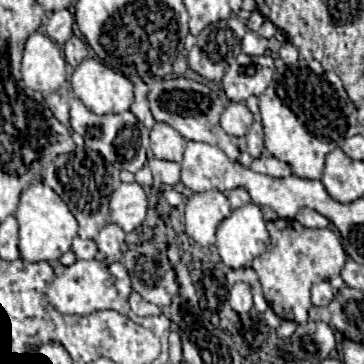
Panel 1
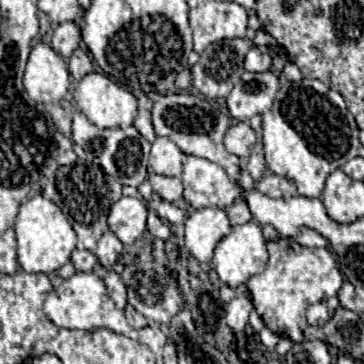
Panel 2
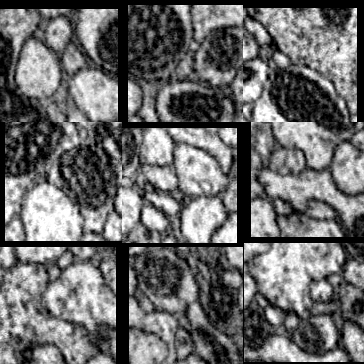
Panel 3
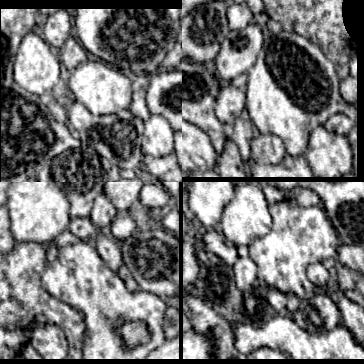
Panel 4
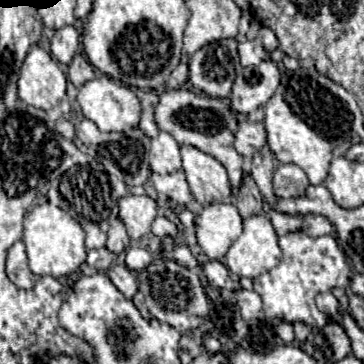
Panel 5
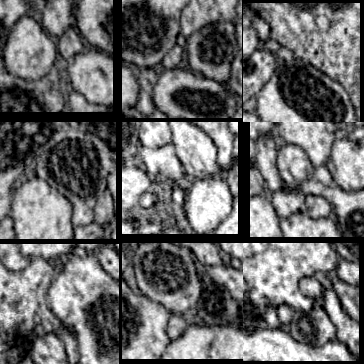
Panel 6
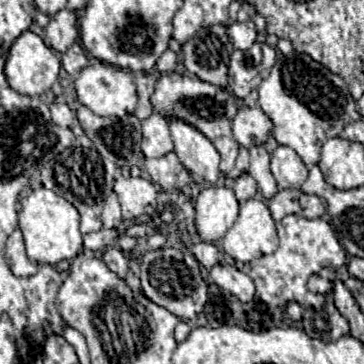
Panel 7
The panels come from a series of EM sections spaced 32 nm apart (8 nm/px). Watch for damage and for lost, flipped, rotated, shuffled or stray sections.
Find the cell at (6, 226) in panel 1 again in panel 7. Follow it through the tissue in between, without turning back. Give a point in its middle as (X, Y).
(15, 251)

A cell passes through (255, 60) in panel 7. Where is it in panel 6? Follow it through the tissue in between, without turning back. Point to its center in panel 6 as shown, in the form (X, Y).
(247, 75)

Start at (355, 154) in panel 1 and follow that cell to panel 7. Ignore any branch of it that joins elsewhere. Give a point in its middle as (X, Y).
(357, 132)

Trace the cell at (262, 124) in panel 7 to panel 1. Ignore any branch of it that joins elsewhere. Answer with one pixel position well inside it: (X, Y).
(237, 120)

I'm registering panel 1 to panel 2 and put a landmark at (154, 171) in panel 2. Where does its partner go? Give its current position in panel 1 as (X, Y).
(154, 155)

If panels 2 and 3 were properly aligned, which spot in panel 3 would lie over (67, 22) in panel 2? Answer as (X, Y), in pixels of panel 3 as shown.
(58, 17)

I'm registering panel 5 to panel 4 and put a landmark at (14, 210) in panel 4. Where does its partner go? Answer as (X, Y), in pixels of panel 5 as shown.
(31, 244)

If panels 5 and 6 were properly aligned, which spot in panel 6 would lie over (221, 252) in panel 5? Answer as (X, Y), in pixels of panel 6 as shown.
(209, 229)

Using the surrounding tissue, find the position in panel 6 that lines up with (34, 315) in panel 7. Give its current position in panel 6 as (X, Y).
(25, 309)

